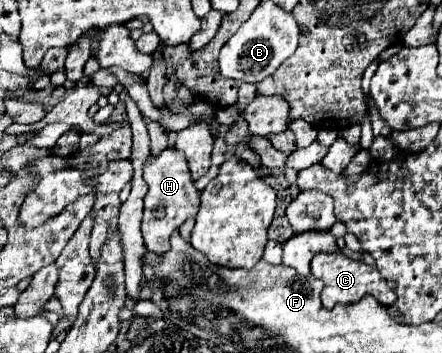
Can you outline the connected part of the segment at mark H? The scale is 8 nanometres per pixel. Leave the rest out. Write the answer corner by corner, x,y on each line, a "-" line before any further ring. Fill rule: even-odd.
165,148
159,154
151,154
143,168
143,178
149,184
149,192
143,200
143,222
141,234
147,250
155,254
163,254
169,250
169,236
175,228
179,228
189,216
195,216
199,210
199,192
189,174
189,166
185,158
175,148

